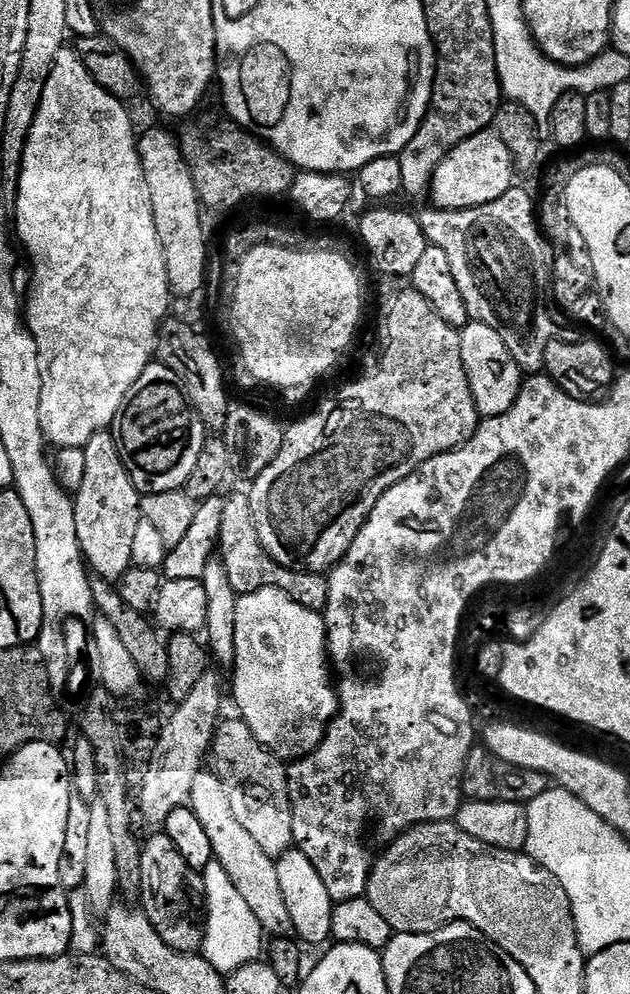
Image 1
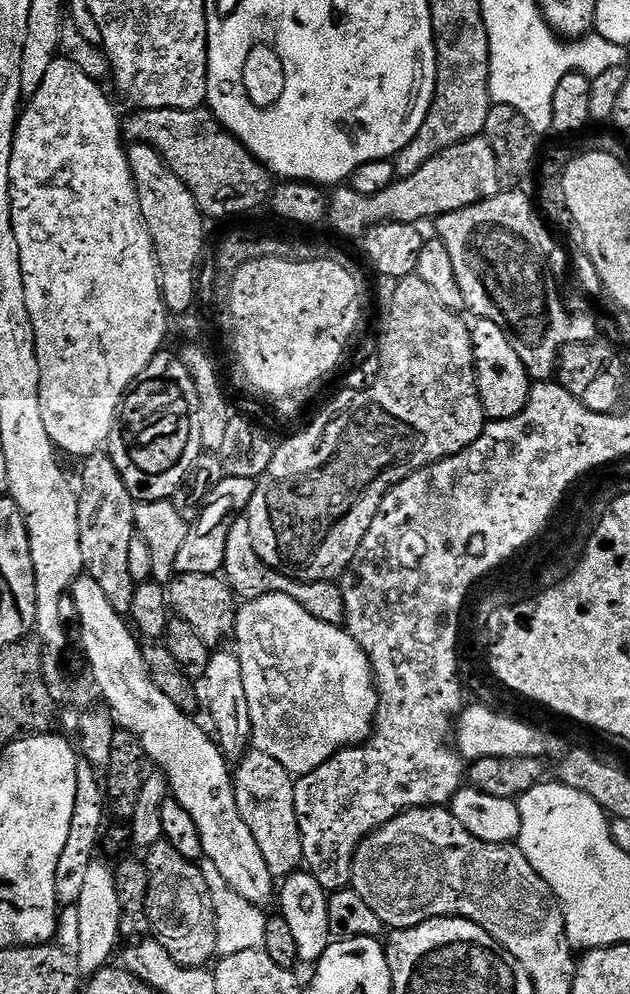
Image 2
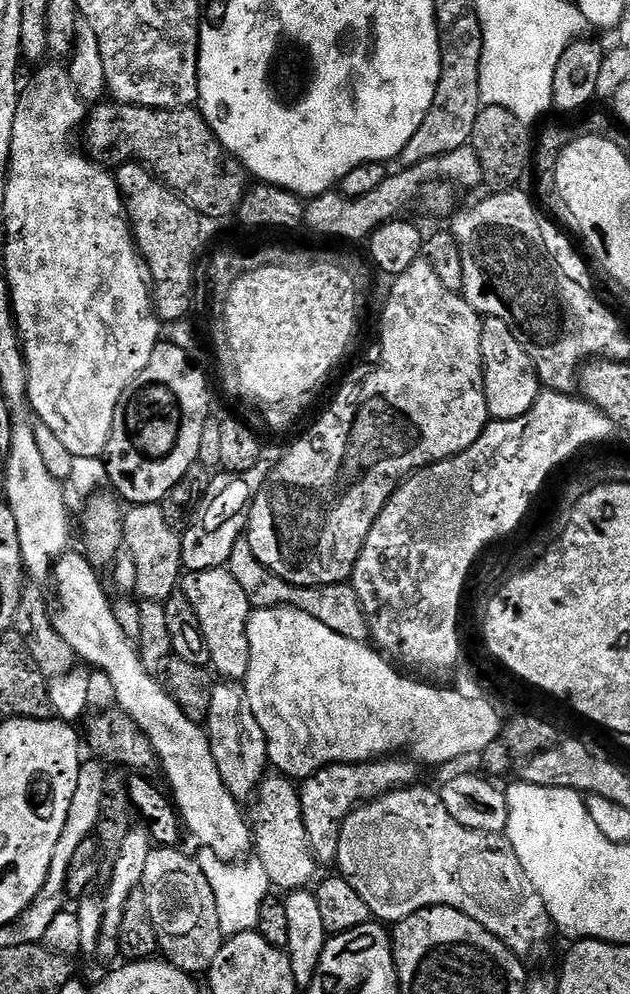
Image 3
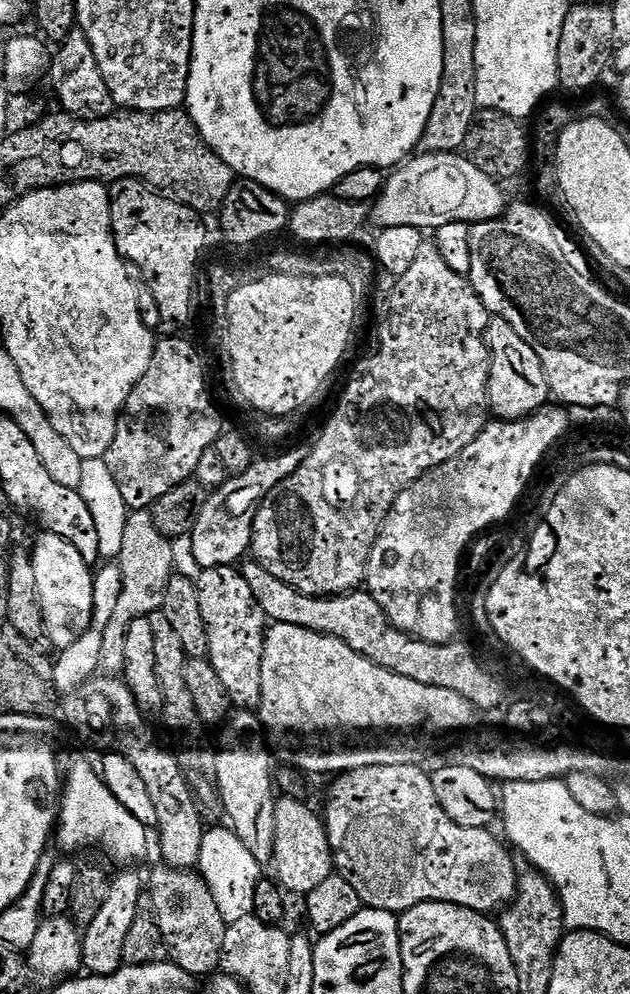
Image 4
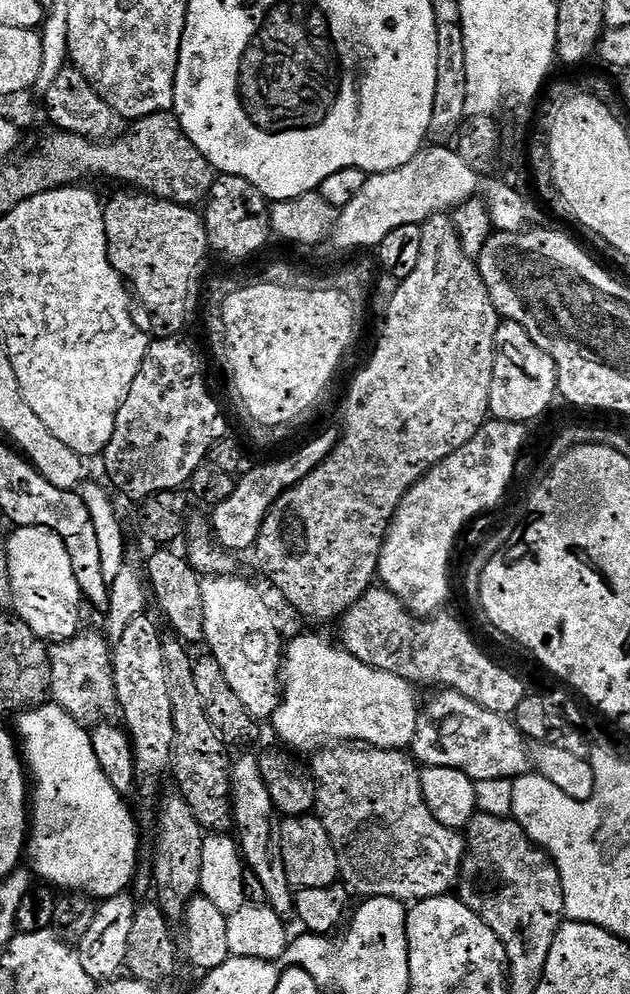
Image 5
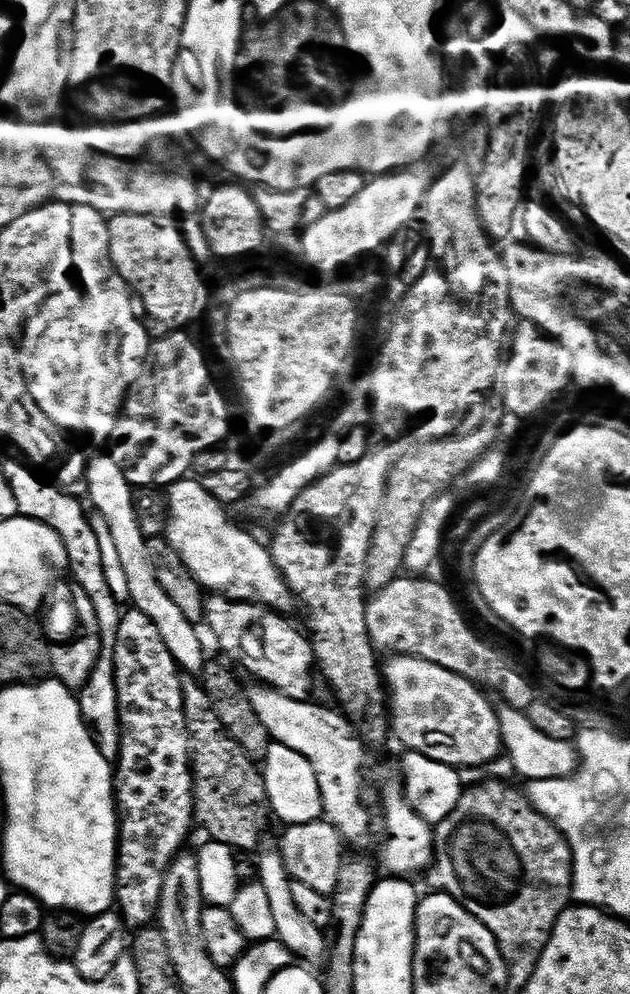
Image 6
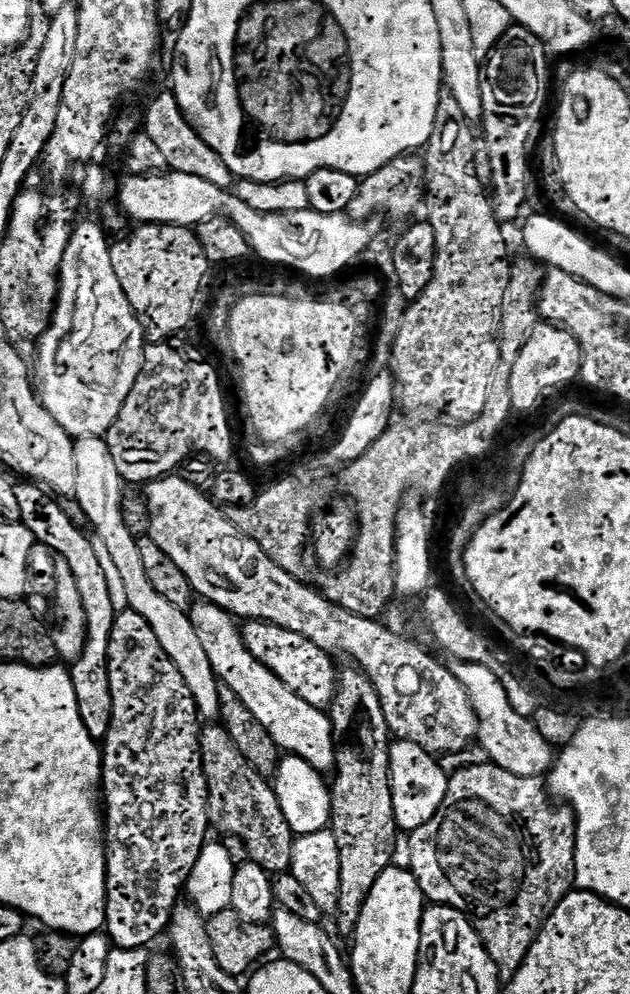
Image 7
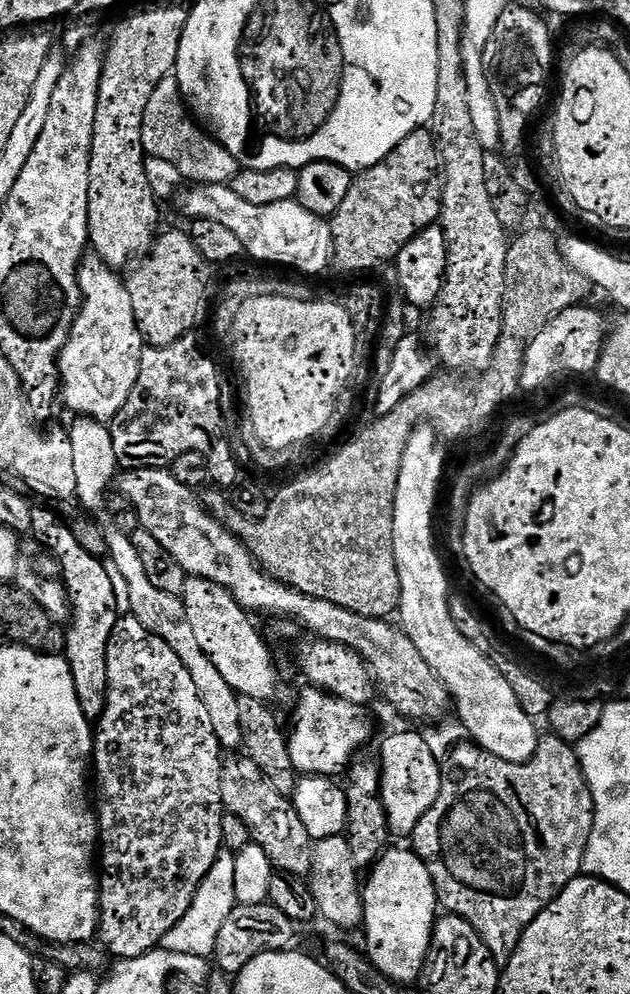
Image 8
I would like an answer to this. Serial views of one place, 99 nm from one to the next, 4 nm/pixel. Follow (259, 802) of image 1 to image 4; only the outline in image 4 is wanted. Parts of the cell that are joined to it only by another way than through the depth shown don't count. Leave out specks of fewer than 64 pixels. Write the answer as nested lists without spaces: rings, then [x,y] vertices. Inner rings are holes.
[[[284,796],[277,799],[274,810],[274,852],[271,867],[276,868],[274,879],[285,893],[307,897],[310,890],[314,890],[326,882],[334,874],[334,853],[328,841],[328,830],[319,811],[315,812],[303,799]]]

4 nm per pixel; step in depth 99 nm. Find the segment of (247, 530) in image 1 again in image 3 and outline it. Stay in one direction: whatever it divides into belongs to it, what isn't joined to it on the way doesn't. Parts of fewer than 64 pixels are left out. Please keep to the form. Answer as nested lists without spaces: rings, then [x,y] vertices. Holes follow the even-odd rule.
[[[246,538],[240,539],[234,546],[234,554],[230,554],[227,569],[234,574],[242,590],[246,590],[246,598],[252,603],[253,609],[258,608],[297,608],[302,614],[310,614],[310,618],[318,618],[322,626],[334,630],[334,634],[342,634],[342,638],[367,641],[370,633],[368,630],[368,615],[364,613],[364,607],[351,583],[331,584],[330,586],[318,586],[307,588],[306,586],[294,586],[278,574],[271,572],[258,558],[254,558],[254,550],[250,550],[250,542]]]

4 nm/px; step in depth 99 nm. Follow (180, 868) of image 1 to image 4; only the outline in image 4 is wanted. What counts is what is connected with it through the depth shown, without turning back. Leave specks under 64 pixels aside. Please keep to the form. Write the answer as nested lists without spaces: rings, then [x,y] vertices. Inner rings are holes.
[[[168,870],[150,893],[152,915],[162,930],[168,947],[168,960],[186,970],[191,976],[208,978],[221,967],[222,948],[228,925],[210,894],[210,886],[196,870]]]

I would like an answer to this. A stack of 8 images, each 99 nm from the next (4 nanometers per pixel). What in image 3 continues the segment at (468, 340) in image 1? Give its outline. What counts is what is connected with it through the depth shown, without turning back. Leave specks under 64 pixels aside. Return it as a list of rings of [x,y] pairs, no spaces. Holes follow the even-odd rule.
[[[483,317],[482,358],[484,359],[484,393],[486,406],[492,420],[522,418],[539,398],[542,385],[534,362],[526,350],[522,350],[514,334],[504,325],[502,318]]]

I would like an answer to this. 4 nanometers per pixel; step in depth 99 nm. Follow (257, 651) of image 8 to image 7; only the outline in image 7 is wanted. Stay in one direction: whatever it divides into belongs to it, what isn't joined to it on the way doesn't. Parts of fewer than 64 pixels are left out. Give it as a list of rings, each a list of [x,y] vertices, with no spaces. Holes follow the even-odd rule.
[[[209,602],[193,603],[190,609],[192,625],[198,630],[198,639],[206,650],[206,658],[210,658],[210,666],[214,666],[216,679],[223,687],[234,690],[250,714],[266,726],[266,734],[274,738],[274,742],[285,753],[300,756],[317,771],[328,774],[336,766],[336,745],[338,737],[332,727],[331,715],[325,709],[310,706],[290,686],[282,681],[250,652],[244,645],[244,634],[237,617]]]

